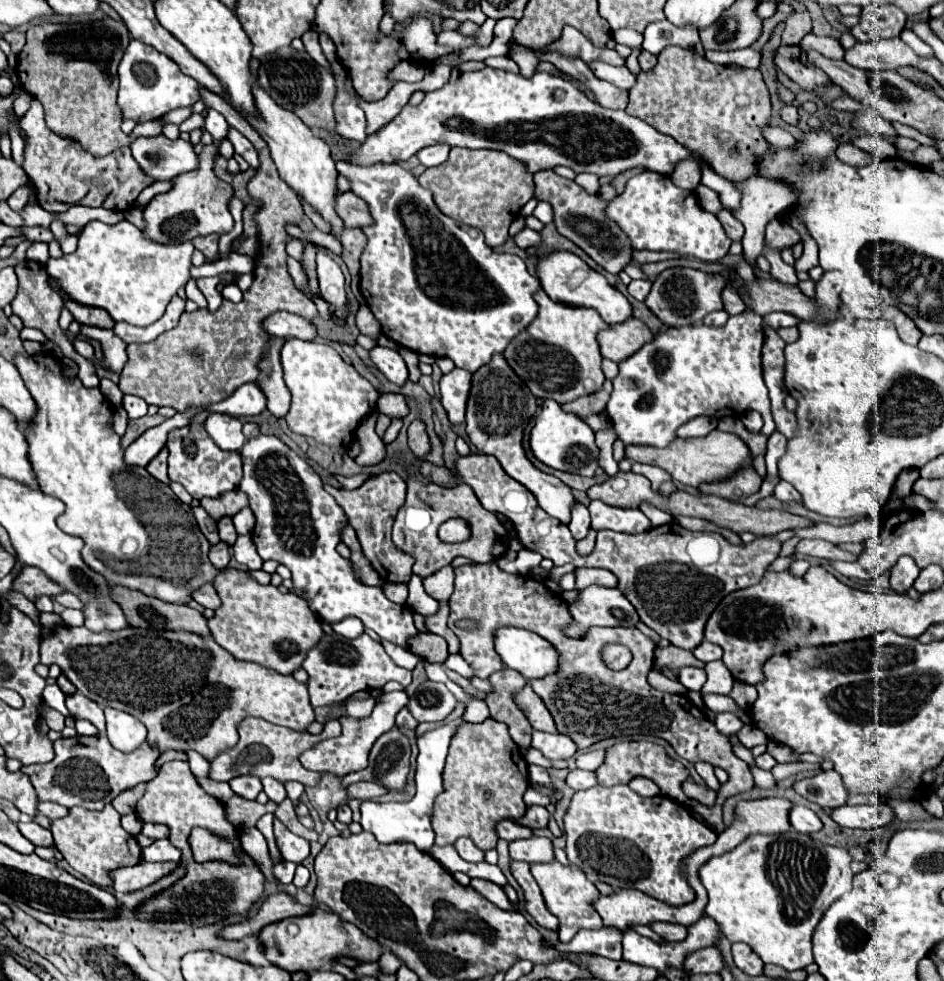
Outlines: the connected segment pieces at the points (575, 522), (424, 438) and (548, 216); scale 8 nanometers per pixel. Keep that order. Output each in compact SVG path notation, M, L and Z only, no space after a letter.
M575 501L573 507L571 507L571 523L569 523L569 529L573 533L573 537L579 541L587 535L589 531L589 525L591 525L591 519L589 519L589 511L583 503Z
M415 419L409 429L407 429L407 435L409 435L409 449L417 455L417 457L425 457L429 455L431 451L431 441L429 441L429 435L425 431L425 423L421 419Z
M539 201L539 205L535 207L533 215L535 215L539 221L543 221L545 225L551 223L551 221L553 221L553 207L551 207L551 203L547 203L547 201Z

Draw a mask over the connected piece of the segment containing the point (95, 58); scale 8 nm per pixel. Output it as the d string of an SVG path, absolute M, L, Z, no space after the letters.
M105 17L93 25L37 25L27 31L27 43L17 55L17 77L21 87L41 101L45 109L47 127L77 141L85 151L95 157L113 153L115 149L129 145L137 137L155 137L162 134L162 126L156 120L136 125L131 134L121 131L119 109L115 109L117 97L117 65L131 41L127 27L111 17Z

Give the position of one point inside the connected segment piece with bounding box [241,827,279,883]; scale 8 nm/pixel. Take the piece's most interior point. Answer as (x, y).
(253, 842)

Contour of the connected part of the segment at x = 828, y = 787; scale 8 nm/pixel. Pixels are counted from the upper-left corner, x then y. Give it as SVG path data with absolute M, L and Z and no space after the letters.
M835 769L819 771L813 777L799 779L793 783L793 789L801 797L805 797L821 807L835 809L835 807L845 805L845 801L847 801L847 789L843 785L841 775Z

